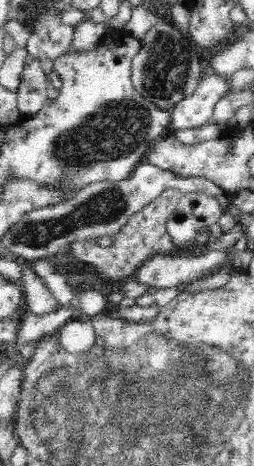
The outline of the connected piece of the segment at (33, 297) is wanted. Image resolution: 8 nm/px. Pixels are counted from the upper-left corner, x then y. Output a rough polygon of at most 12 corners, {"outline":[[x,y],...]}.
{"outline":[[20,262],[19,284],[30,312],[44,315],[60,304],[28,265]]}

